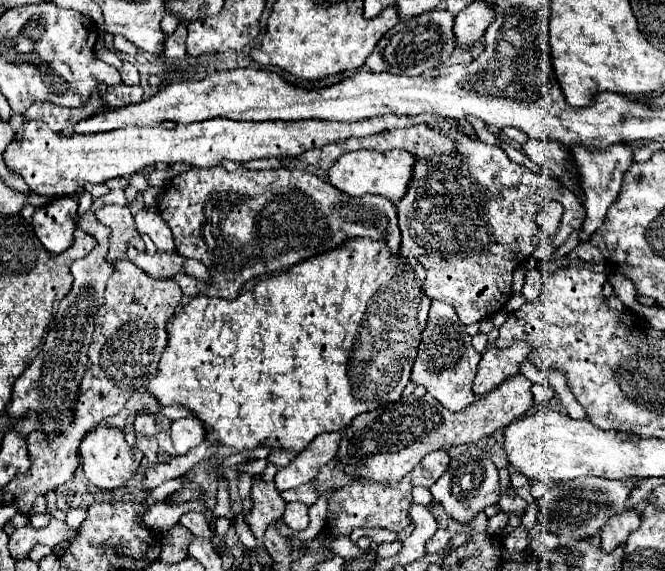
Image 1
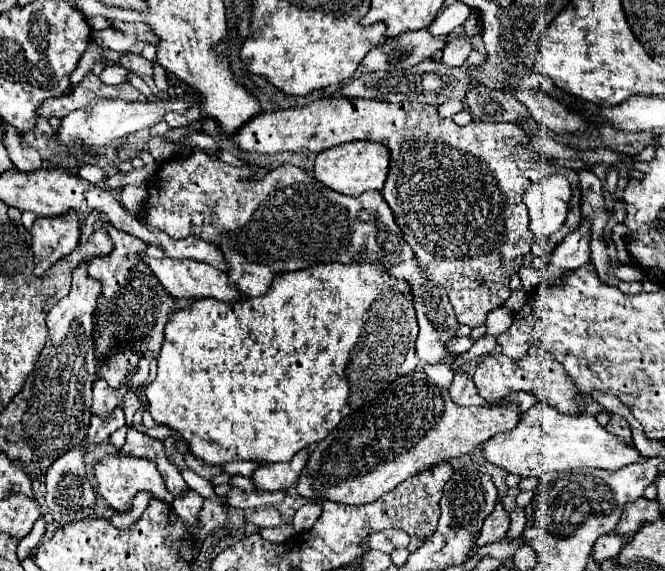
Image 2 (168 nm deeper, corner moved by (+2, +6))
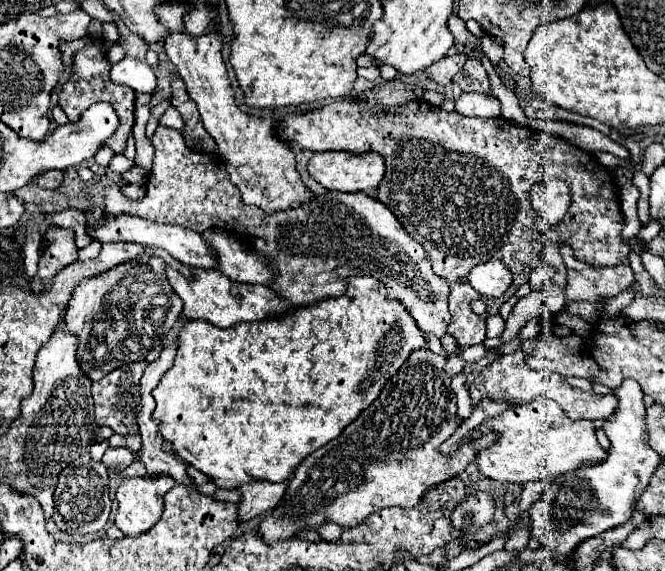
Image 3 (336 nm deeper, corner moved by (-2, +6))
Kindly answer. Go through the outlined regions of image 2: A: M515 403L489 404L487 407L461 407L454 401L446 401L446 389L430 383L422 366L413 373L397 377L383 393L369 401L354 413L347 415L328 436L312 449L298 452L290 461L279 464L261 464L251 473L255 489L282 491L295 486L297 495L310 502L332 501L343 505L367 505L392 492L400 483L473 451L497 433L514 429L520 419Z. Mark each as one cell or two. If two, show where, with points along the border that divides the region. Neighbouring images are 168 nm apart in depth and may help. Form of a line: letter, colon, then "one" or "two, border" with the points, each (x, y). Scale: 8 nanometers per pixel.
A: two, border (310, 449), (299, 476), (294, 483), (295, 485)

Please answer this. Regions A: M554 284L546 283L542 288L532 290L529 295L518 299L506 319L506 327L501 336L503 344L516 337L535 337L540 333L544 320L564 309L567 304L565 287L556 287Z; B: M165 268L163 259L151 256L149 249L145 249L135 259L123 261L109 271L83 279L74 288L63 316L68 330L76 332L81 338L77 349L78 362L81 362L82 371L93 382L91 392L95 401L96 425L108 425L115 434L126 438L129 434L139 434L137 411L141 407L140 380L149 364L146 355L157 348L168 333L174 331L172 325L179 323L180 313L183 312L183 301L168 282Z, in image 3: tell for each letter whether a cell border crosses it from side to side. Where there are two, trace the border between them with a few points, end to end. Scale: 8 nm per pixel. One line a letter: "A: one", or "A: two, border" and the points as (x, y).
A: two, border (543, 320), (539, 317), (531, 318), (517, 332), (517, 336)
B: two, border (145, 360), (135, 360), (128, 364), (122, 364), (93, 382)

